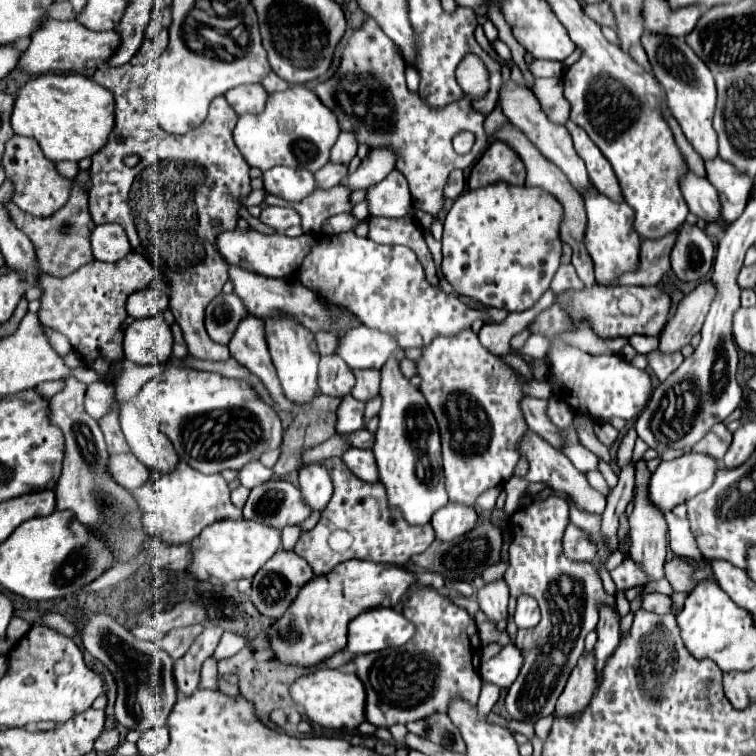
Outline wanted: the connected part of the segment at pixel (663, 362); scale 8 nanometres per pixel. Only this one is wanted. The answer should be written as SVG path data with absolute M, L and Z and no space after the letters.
M657 350L649 354L649 366L653 368L655 376L659 378L659 382L663 382L667 376L671 376L683 362L683 354L675 352L673 356L661 356Z

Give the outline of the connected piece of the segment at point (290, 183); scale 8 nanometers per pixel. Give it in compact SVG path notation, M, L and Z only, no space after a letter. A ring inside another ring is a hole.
M275 166L263 172L265 190L287 200L297 202L303 200L307 194L315 190L313 174L305 168L287 168L287 166Z

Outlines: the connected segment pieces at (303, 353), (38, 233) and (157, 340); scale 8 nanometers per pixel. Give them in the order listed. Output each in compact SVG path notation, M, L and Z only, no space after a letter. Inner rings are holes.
M293 318L265 320L265 328L267 328L265 338L269 344L273 364L277 368L277 376L285 398L293 402L297 408L303 404L309 404L317 396L317 364L319 364L319 352L317 352L313 334L301 328Z
M77 182L73 186L69 202L49 218L31 216L31 214L23 212L19 206L15 206L13 202L9 204L9 212L11 212L15 226L23 234L27 234L27 238L33 242L35 254L37 254L37 264L39 264L41 272L47 272L51 276L67 276L67 274L75 272L77 268L81 268L83 264L89 264L93 260L89 236L91 236L91 230L95 228L95 224L87 210L87 194L79 188Z
M163 316L135 320L125 330L125 358L137 366L165 364L171 356L171 346L171 328L165 324Z

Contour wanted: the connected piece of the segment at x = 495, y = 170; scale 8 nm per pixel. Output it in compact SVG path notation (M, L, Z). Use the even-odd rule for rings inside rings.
M493 142L481 160L473 166L469 188L477 190L495 182L507 182L513 186L525 184L525 166L521 164L521 158L501 142Z

